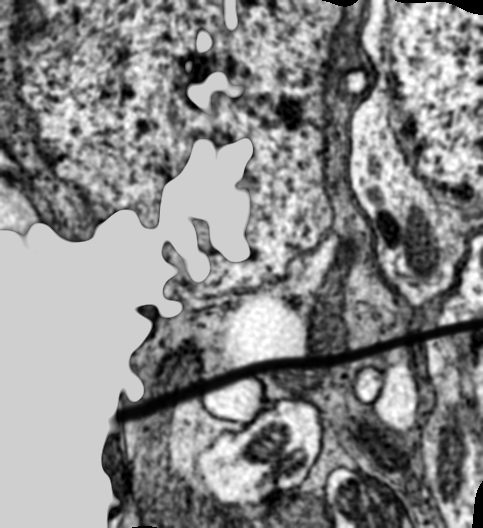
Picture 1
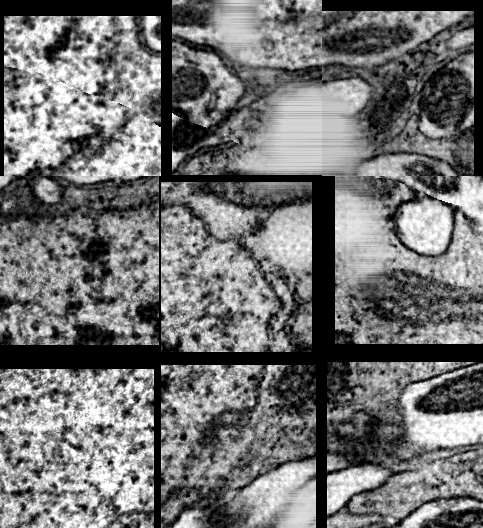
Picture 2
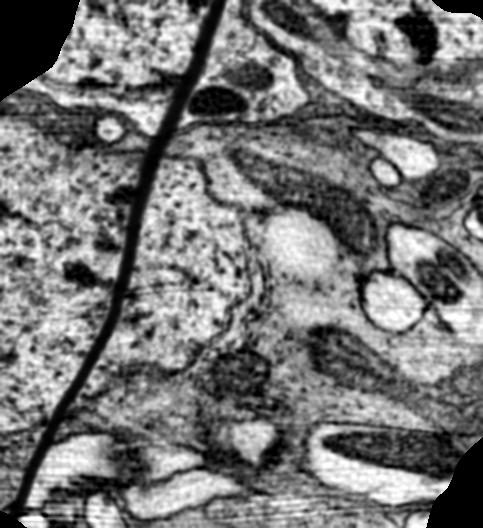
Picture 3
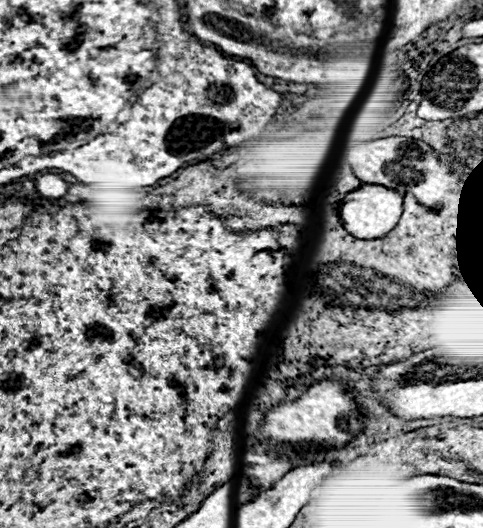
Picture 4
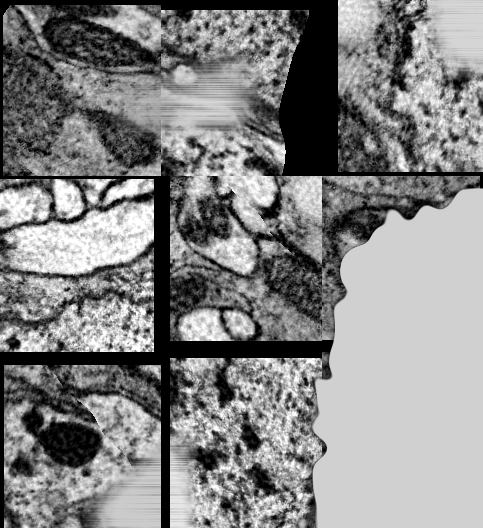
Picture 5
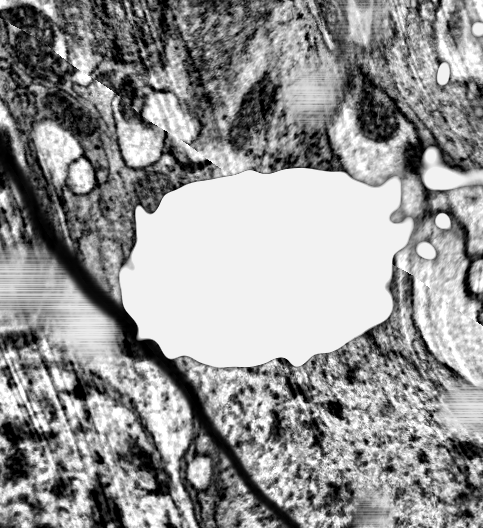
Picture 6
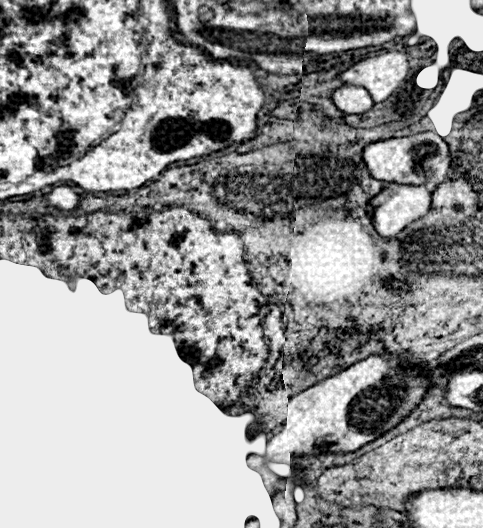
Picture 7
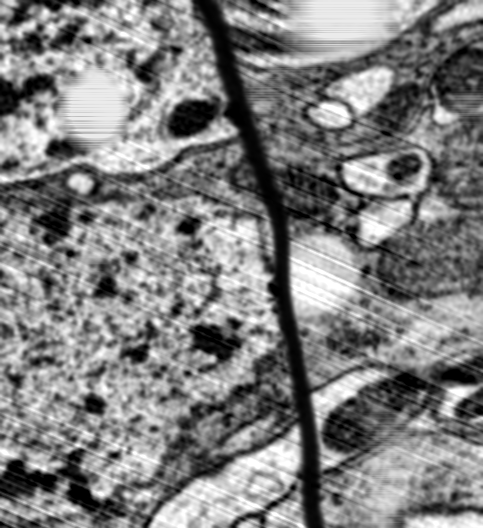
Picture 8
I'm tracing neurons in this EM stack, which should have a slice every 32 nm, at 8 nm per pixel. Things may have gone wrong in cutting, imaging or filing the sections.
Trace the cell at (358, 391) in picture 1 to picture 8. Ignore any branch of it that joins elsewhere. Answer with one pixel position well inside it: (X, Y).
(329, 114)

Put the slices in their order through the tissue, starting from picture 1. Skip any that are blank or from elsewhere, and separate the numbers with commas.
1, 2, 3, 4, 5, 6, 7, 8

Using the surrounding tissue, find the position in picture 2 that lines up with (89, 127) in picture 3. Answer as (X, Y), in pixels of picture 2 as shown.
(35, 195)

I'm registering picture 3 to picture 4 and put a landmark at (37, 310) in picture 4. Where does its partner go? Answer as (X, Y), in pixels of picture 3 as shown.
(35, 236)

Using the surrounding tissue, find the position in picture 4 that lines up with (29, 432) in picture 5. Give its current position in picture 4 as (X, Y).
(236, 118)

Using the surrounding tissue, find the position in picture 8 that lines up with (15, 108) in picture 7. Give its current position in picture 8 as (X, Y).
(30, 94)

